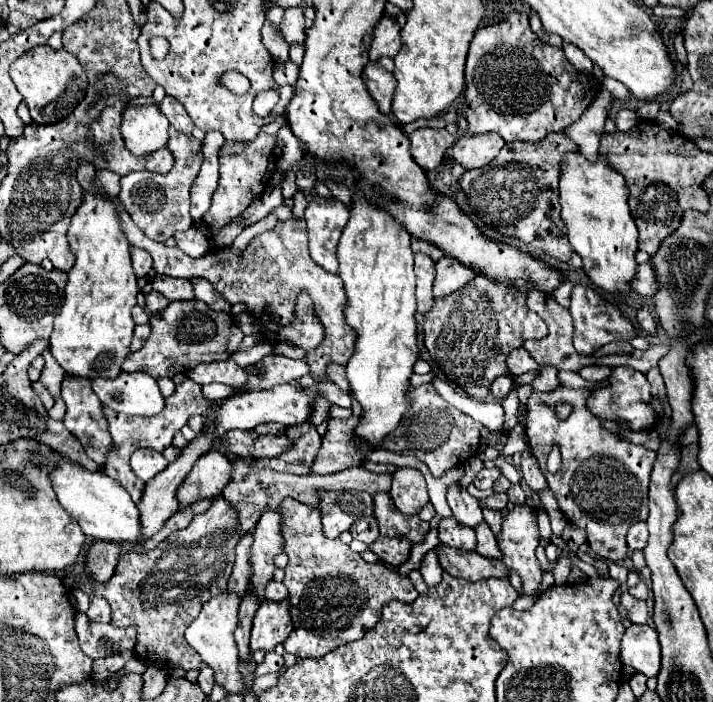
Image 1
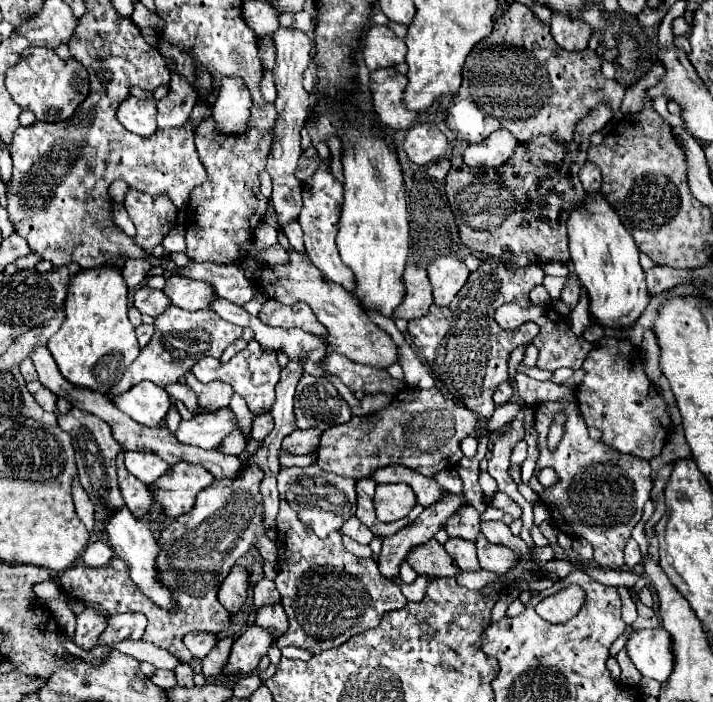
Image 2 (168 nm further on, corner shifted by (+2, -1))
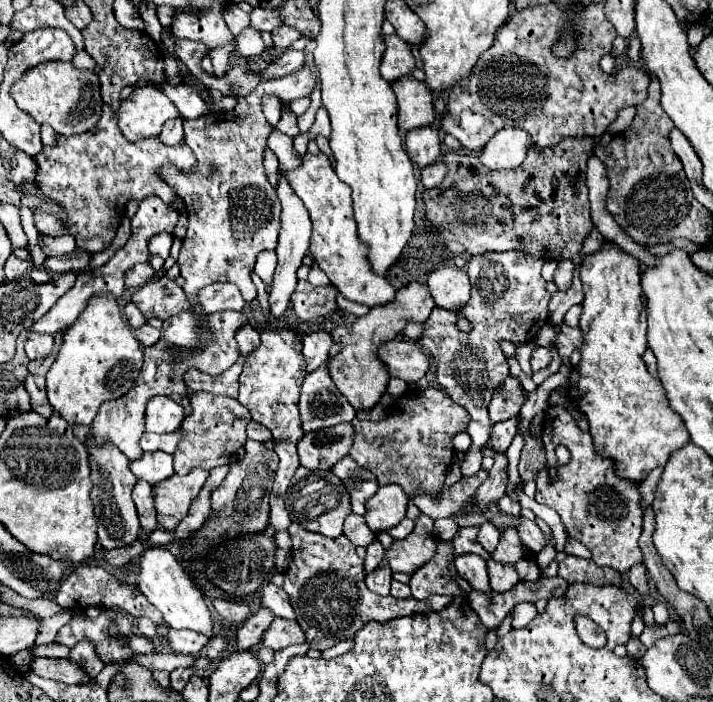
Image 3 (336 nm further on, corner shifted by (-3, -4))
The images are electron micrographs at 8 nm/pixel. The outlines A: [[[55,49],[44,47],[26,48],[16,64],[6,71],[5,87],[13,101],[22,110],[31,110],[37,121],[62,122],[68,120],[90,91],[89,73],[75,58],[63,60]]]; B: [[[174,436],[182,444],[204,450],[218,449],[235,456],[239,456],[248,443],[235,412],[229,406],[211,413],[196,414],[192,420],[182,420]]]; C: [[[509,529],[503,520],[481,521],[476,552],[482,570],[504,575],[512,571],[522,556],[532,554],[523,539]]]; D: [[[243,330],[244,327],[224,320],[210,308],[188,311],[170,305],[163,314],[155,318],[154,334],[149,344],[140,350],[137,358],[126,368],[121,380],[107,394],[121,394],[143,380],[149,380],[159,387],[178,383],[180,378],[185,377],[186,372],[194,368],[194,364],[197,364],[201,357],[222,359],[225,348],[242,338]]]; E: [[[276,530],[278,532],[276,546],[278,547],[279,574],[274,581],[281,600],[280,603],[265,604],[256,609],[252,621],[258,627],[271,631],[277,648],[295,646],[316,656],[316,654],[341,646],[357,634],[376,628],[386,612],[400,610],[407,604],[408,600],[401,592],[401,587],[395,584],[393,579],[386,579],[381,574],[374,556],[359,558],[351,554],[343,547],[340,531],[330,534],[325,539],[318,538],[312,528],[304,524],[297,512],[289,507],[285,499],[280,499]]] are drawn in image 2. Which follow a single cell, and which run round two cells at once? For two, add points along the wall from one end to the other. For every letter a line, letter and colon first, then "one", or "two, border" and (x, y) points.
A: one
B: two, border (241, 431), (235, 429), (230, 432), (221, 441), (218, 448)
C: two, border (480, 533), (491, 543), (509, 547), (518, 558)
D: one
E: two, border (280, 602), (286, 613), (288, 626), (279, 637), (275, 638)

